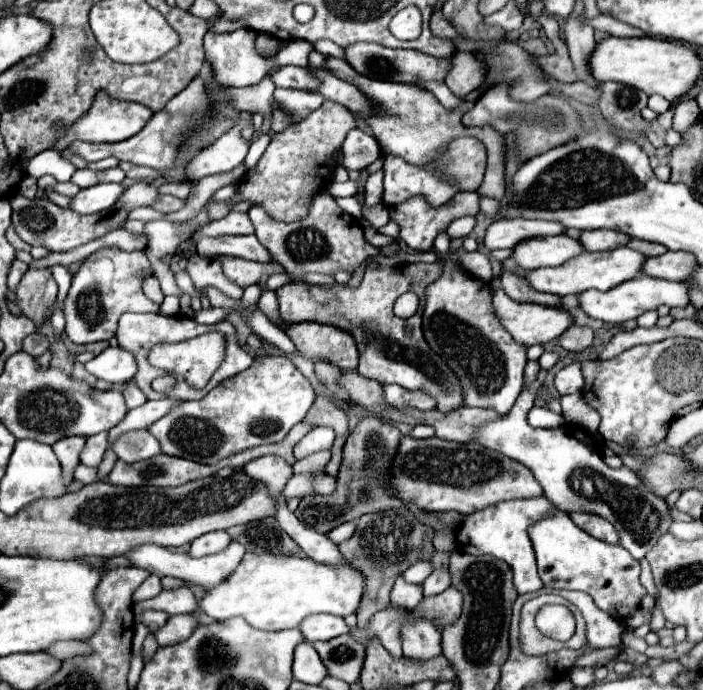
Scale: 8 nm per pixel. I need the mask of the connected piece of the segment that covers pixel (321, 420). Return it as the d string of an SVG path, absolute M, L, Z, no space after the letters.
M318 395L312 409L302 419L302 423L310 425L310 427L326 425L326 427L332 427L336 431L336 439L334 439L334 447L332 447L332 459L328 465L328 473L332 477L336 477L338 467L340 467L340 459L342 459L342 448L348 439L348 435L350 435L347 415L328 395Z

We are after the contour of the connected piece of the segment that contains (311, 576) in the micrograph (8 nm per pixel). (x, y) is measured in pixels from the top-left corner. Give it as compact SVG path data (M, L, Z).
M246 553L236 573L232 573L224 583L220 583L220 587L214 587L212 591L204 593L200 609L216 621L226 621L230 617L242 615L256 629L280 631L294 629L308 615L316 613L332 613L340 617L356 613L364 589L364 575L348 561L344 565L332 567L296 555Z

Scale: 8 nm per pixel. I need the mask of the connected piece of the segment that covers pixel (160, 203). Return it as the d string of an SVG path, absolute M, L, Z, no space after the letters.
M158 195L158 199L156 199L150 207L156 209L156 211L160 211L160 213L174 213L174 211L178 211L182 205L184 205L184 201L180 201L178 197Z

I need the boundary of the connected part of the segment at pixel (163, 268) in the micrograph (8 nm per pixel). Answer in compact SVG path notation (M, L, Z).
M166 219L146 223L146 235L150 237L146 257L166 295L182 295L182 291L176 287L172 271L168 269L170 259L172 259L176 247L180 245L180 239L176 239L176 227L178 227L178 223L172 223Z

